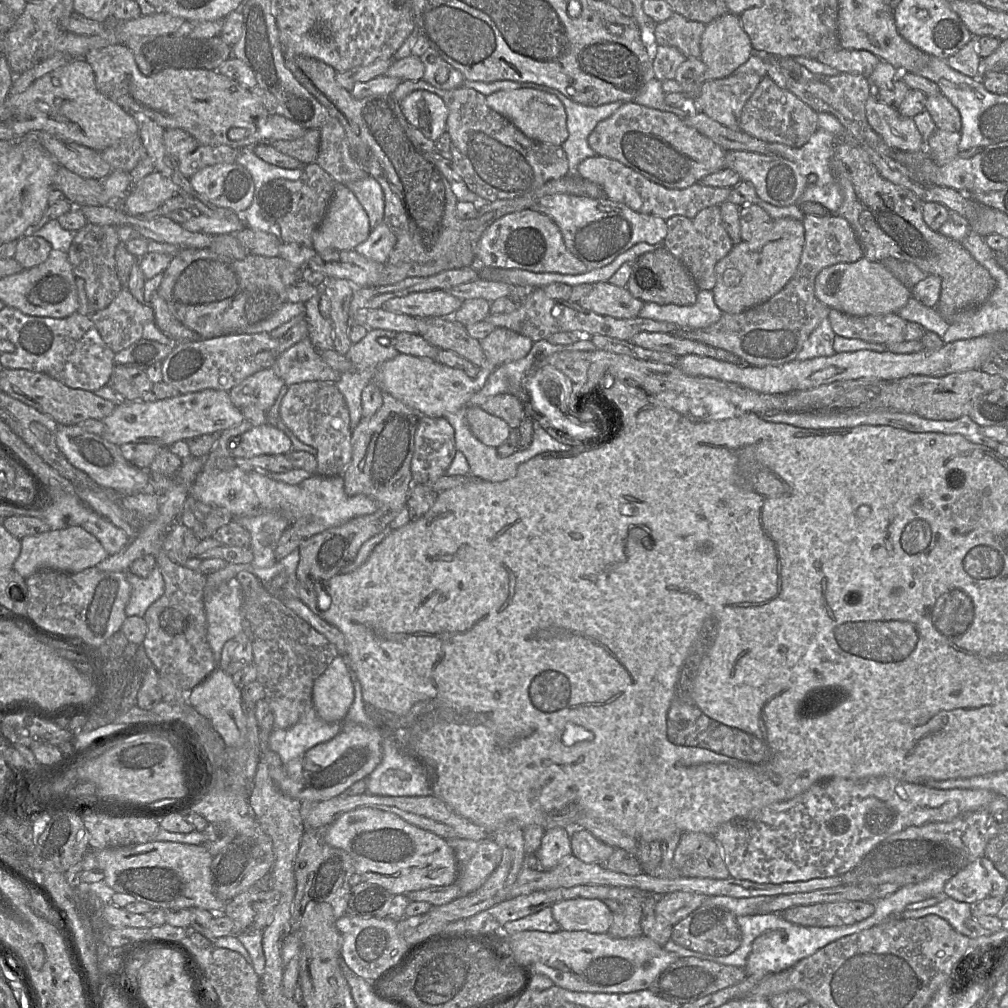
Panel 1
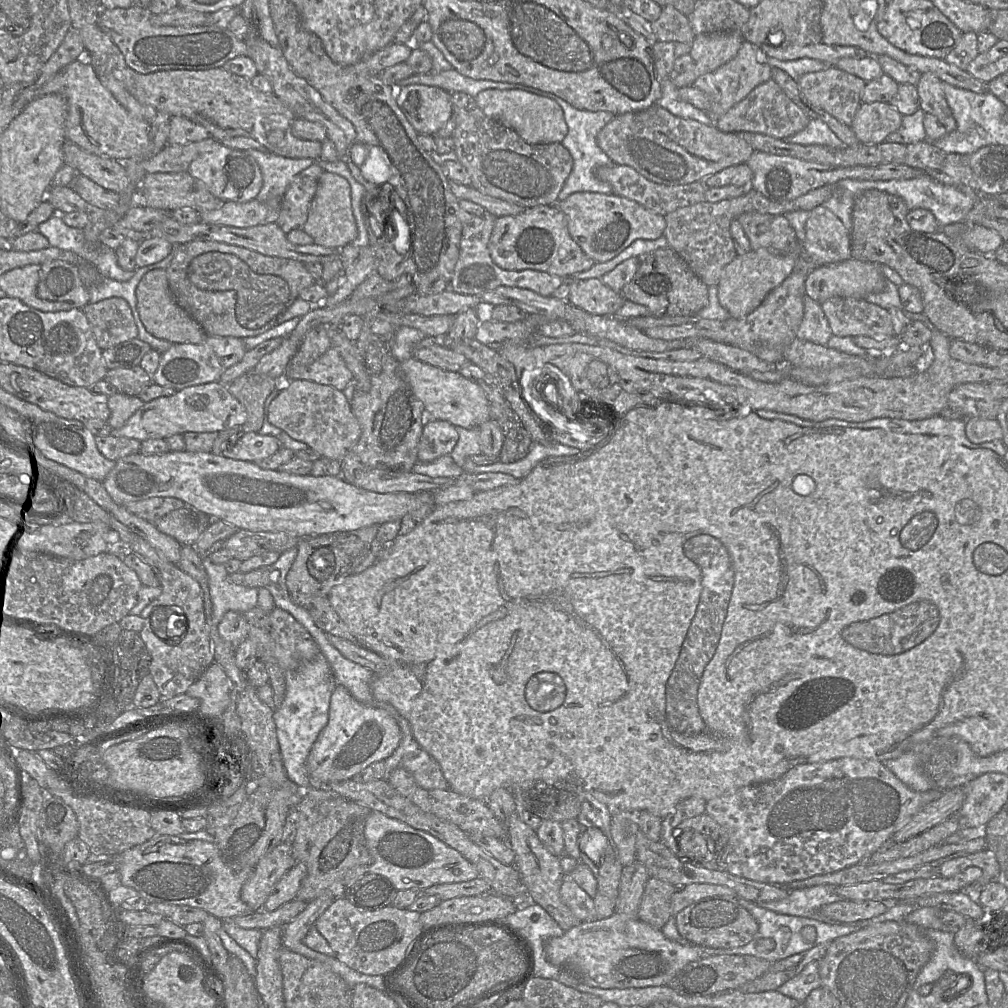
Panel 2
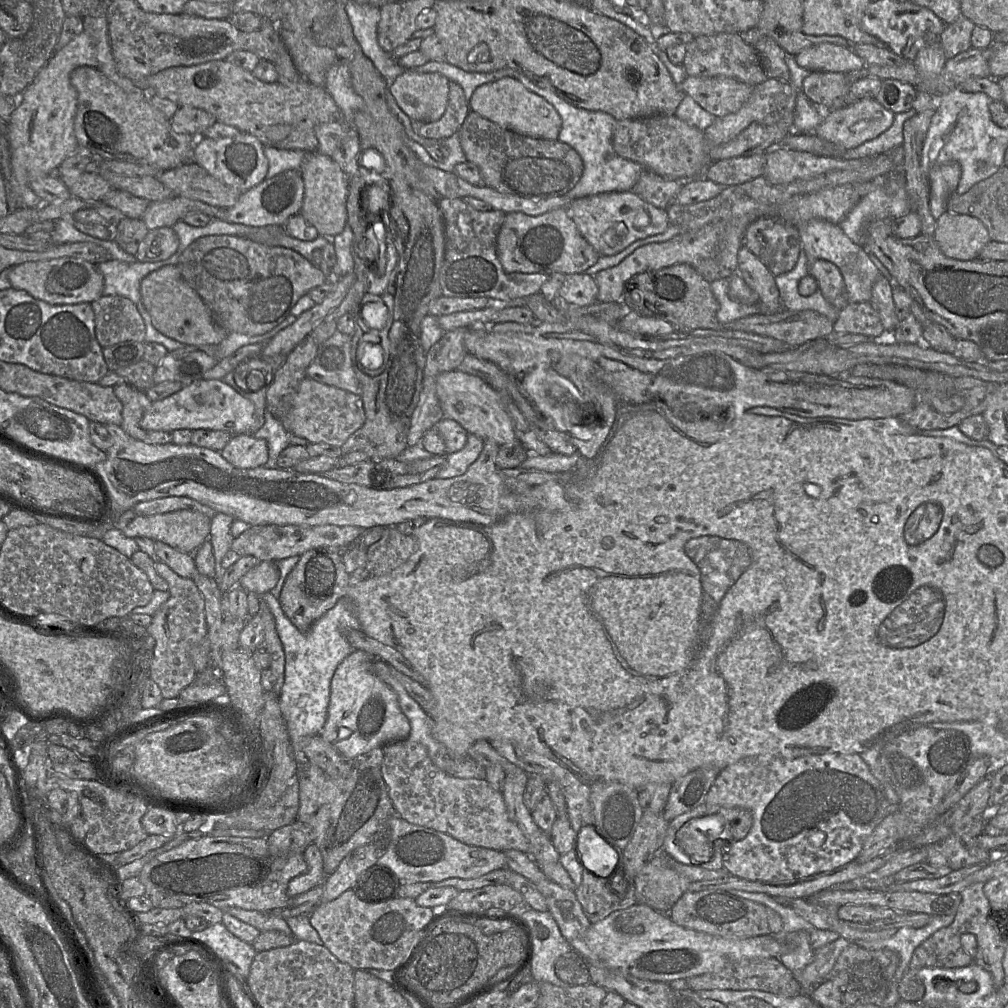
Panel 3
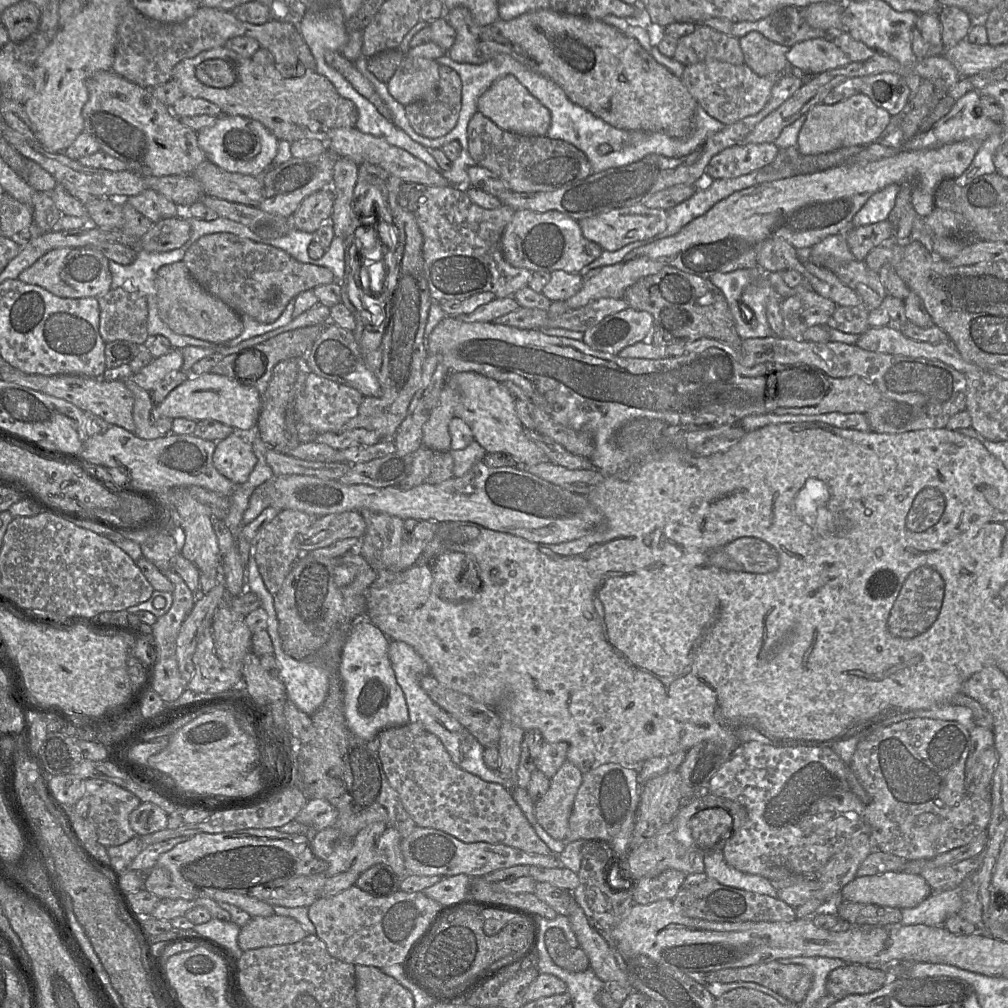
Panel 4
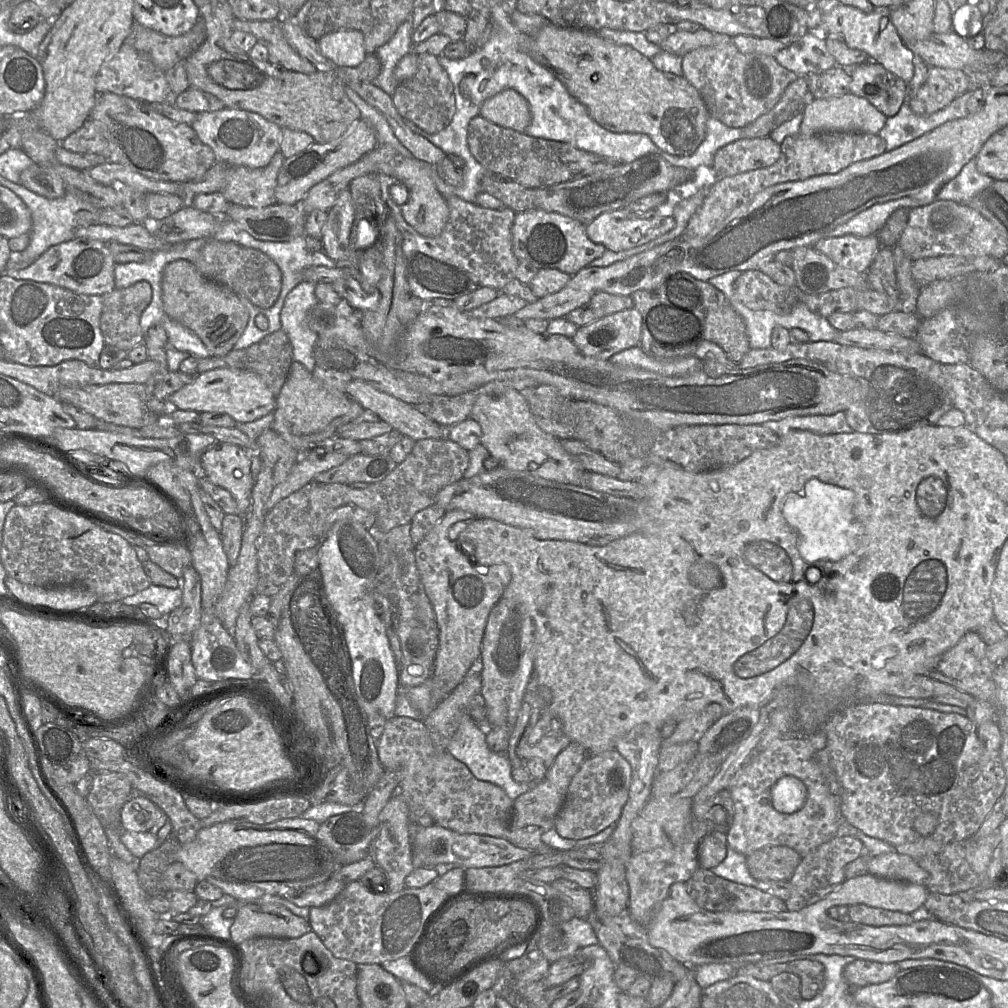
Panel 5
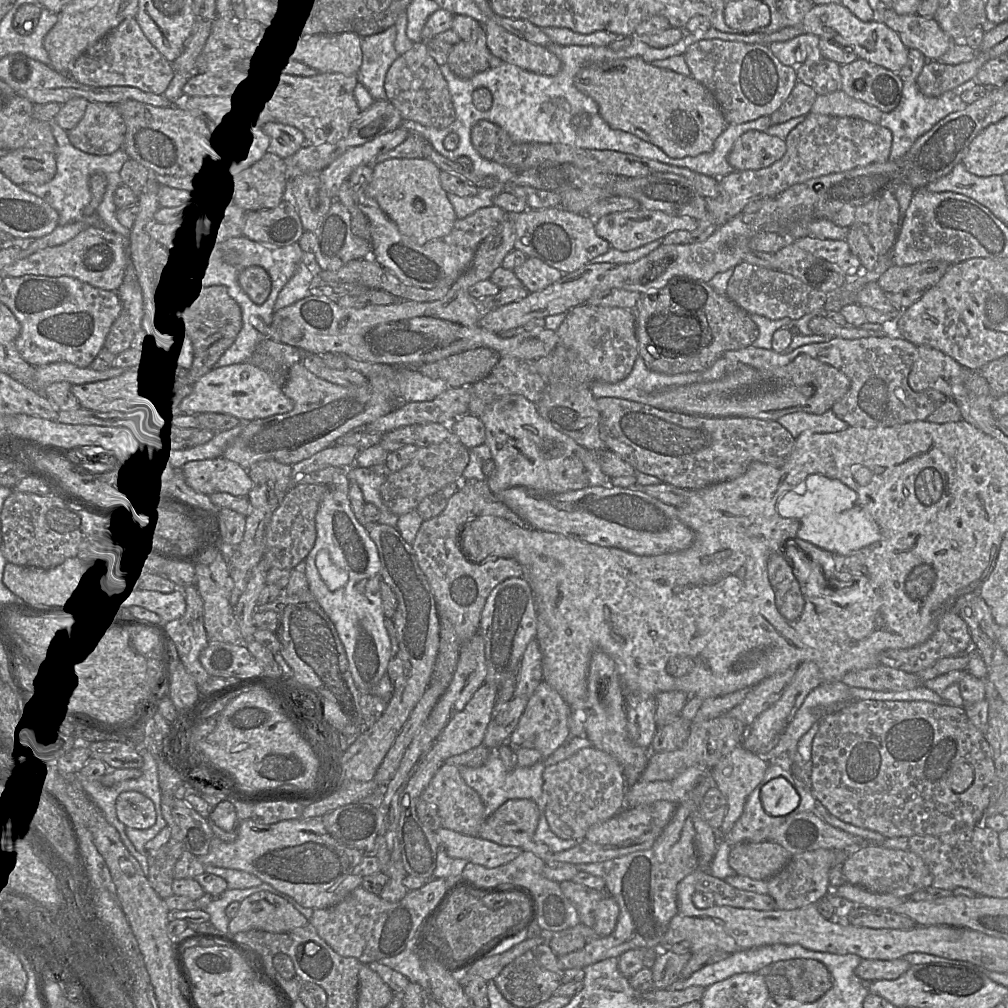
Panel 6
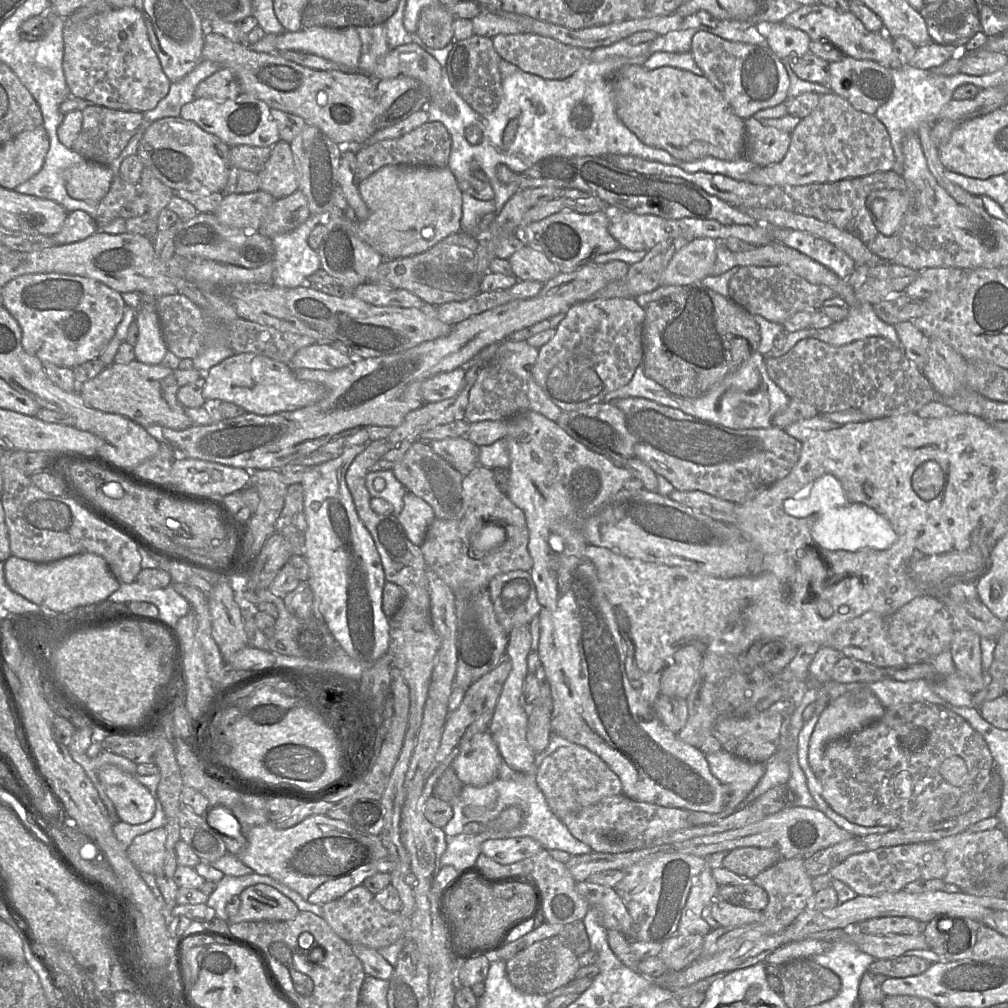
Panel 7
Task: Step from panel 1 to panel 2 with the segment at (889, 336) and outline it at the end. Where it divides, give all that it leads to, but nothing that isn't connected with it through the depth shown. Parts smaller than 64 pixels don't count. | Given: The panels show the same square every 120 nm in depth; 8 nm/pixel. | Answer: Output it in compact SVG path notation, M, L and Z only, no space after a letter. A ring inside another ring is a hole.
M836 296L821 306L835 336L895 336L889 311L866 299Z

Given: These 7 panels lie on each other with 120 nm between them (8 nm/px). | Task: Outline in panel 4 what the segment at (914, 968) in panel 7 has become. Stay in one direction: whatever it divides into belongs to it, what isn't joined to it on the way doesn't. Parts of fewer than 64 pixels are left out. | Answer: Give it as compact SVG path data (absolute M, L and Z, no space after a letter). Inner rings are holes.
M845 963L828 975L826 989L829 995L842 999L852 994L869 994L888 981L888 970L883 967Z

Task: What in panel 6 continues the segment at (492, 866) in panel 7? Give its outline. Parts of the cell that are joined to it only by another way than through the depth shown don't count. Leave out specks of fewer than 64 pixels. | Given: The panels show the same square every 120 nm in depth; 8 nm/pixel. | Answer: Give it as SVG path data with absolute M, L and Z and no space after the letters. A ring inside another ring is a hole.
M523 851L517 858L495 868L486 868L468 862L461 878L480 887L528 890L536 900L537 921L543 932L559 932L572 928L580 923L579 915L569 899L562 893L559 883L544 877L542 871L545 865L545 861L534 853Z

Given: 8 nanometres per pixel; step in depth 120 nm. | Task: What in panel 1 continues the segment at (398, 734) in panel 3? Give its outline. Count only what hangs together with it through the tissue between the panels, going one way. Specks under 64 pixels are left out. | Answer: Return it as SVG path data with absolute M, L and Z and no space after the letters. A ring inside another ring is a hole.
M344 719L337 736L283 765L278 787L287 796L301 802L325 801L339 796L355 782L368 777L380 764L382 739L380 729L367 728Z

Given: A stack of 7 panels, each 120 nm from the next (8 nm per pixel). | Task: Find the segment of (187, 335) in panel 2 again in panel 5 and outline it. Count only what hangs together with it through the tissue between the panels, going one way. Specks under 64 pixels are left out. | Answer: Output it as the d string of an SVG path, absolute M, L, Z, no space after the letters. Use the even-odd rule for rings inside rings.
M174 260L166 265L162 276L162 301L166 315L192 330L204 343L210 356L224 356L244 332L249 314L238 295L205 278L193 263Z

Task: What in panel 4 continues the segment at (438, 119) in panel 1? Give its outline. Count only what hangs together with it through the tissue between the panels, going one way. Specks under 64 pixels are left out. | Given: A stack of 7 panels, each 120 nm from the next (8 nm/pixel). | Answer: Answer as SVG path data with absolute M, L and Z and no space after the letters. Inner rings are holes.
M406 56L387 82L391 96L403 106L423 101L434 102L438 94L439 64L435 60Z

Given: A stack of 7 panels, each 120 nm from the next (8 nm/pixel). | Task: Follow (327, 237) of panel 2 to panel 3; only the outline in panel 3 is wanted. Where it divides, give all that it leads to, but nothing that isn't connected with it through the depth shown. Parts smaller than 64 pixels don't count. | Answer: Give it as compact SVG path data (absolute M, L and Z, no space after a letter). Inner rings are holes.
M318 151L307 153L300 170L305 187L300 213L317 229L319 235L332 239L340 234L347 224L348 178L330 156Z

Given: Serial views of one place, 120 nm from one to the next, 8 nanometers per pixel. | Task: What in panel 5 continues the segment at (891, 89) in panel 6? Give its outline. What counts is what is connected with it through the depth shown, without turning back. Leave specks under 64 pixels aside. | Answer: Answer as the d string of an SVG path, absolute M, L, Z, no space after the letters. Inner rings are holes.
M869 60L851 69L849 91L868 100L887 118L898 113L907 84L881 64Z

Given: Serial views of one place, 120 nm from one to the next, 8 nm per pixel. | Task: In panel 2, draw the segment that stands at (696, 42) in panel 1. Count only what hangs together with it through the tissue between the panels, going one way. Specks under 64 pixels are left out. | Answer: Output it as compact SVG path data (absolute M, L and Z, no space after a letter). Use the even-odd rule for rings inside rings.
M662 7L660 17L650 24L650 31L658 41L683 42L692 44L695 34L689 19L675 7Z

